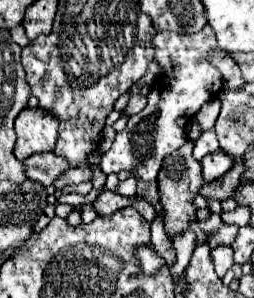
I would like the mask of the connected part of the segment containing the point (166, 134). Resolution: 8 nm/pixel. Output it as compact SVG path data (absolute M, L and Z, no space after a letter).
M209 26L197 34L157 32L153 38L155 60L163 72L149 92L149 104L139 114L133 114L123 132L117 132L113 146L101 156L101 170L105 174L127 170L137 180L153 182L167 154L175 152L187 142L185 126L223 86L221 74L207 62L207 52L215 48L215 36Z

